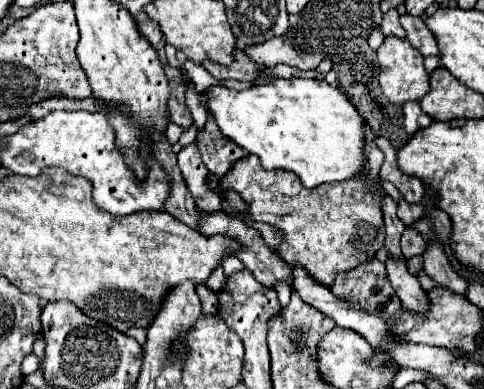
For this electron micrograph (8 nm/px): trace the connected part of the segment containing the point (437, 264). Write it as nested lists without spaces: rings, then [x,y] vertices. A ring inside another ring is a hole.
[[[434,241],[426,249],[426,253],[424,253],[424,271],[430,279],[436,281],[438,287],[450,289],[456,295],[466,295],[468,283],[450,267],[440,241]]]

